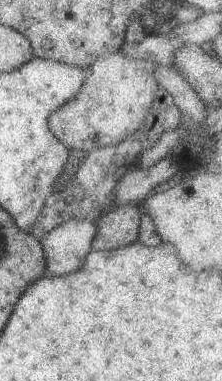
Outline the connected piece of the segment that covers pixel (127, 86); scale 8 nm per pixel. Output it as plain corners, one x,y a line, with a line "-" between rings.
118,52
100,56
94,63
85,67
85,78
77,94
48,115
48,127
56,139
59,139
68,149
89,152
94,148
114,147
122,143
134,131
142,130
142,125
146,123
146,117
151,109
153,93
158,88
154,74
156,66
157,63
150,59
131,60

